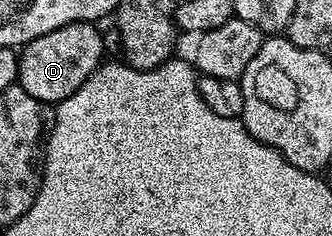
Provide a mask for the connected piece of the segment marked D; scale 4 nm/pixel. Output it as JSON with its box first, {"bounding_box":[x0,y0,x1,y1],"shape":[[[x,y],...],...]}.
{"bounding_box":[18,20,105,105],"shape":[[[79,20],[75,24],[66,24],[57,30],[49,30],[49,34],[41,34],[41,38],[33,38],[25,45],[22,45],[19,52],[19,78],[18,87],[25,90],[25,94],[33,94],[43,104],[56,105],[60,100],[69,98],[85,83],[87,79],[99,69],[104,63],[105,53],[103,51],[103,32],[94,23],[86,20]]]}

